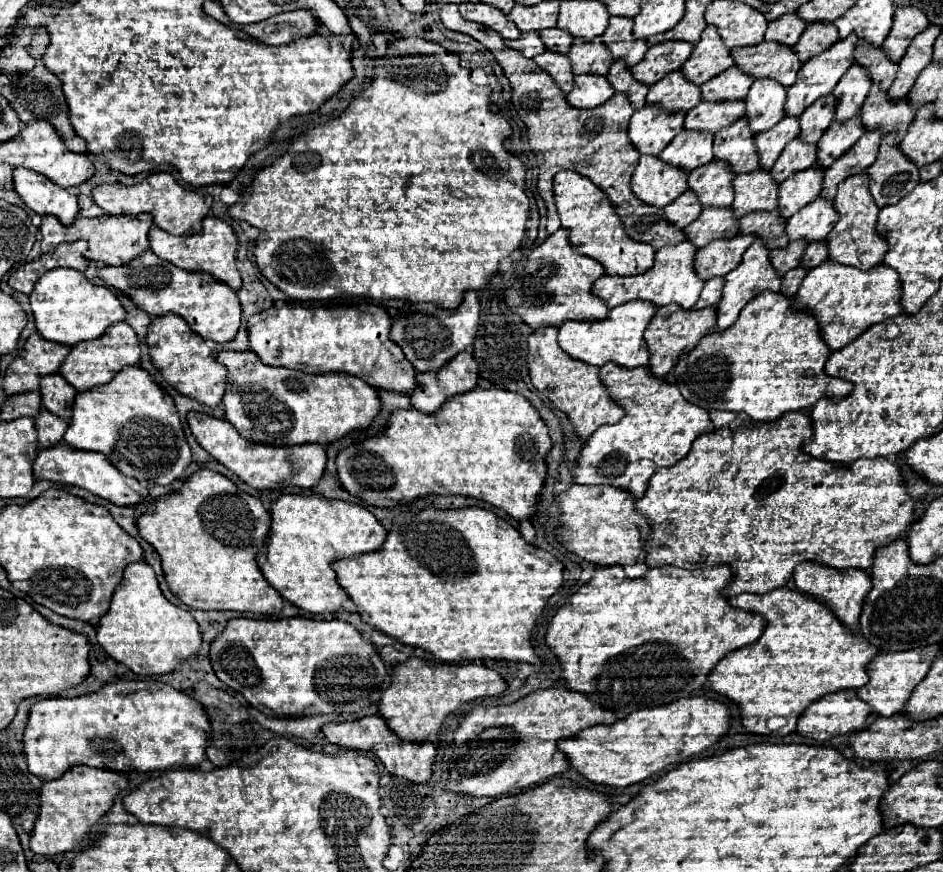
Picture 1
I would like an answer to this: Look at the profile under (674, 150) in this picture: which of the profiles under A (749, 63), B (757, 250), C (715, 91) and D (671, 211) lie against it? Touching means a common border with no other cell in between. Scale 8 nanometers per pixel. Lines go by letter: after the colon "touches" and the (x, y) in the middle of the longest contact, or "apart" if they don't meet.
A: apart
B: apart
C: apart
D: apart

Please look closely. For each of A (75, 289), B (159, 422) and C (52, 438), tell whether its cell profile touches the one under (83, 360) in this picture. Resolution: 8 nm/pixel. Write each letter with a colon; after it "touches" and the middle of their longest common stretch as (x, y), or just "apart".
A: touches (101, 336)
B: touches (110, 379)
C: apart

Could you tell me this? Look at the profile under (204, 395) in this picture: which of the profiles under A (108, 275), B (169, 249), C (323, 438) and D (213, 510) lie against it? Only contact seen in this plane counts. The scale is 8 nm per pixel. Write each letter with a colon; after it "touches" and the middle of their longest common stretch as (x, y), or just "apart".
A: touches (186, 322)
B: apart
C: touches (226, 374)
D: apart

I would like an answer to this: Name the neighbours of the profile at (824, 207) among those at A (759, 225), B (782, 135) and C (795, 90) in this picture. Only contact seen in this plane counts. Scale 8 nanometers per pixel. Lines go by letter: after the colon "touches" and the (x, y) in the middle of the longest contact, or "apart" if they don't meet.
A: touches (785, 230)
B: apart
C: apart

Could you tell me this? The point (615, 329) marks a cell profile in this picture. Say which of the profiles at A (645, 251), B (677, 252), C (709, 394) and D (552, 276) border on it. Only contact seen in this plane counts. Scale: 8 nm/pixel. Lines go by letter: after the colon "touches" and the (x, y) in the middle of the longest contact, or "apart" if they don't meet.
A: apart
B: touches (636, 299)
C: apart
D: touches (586, 320)

